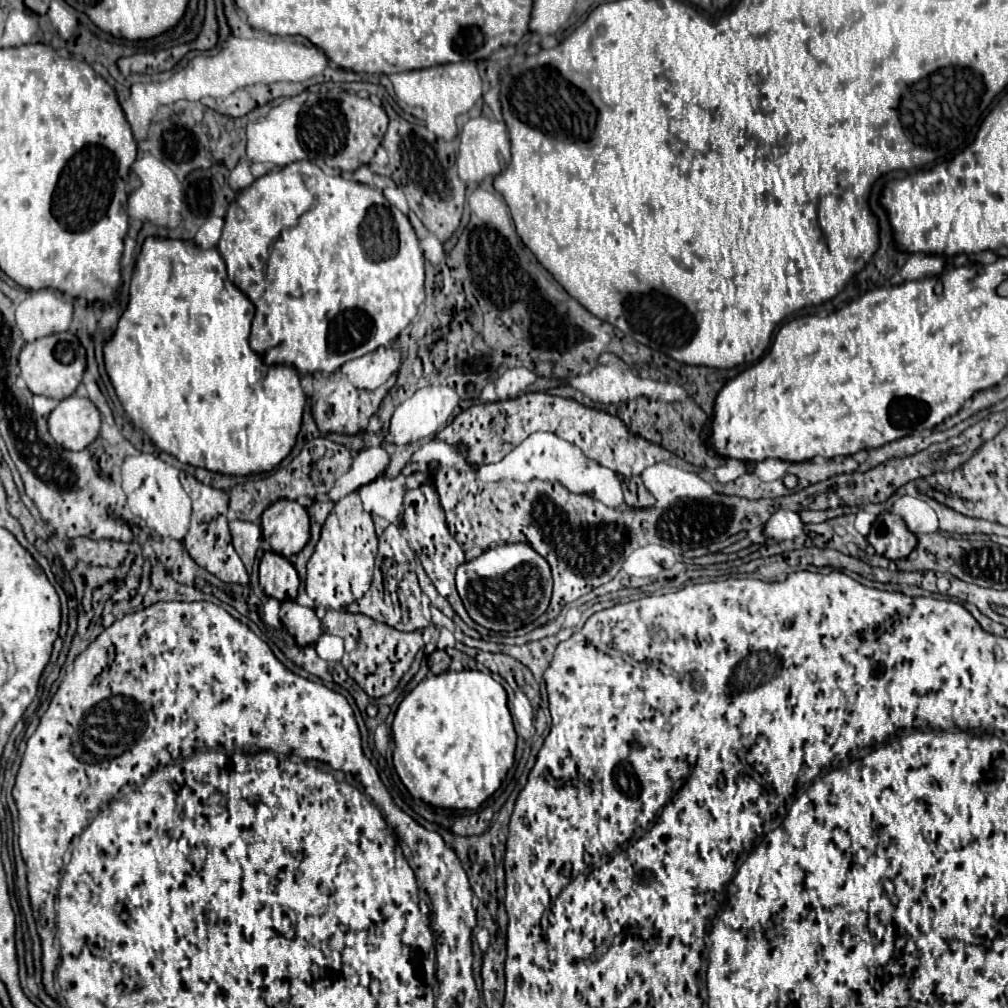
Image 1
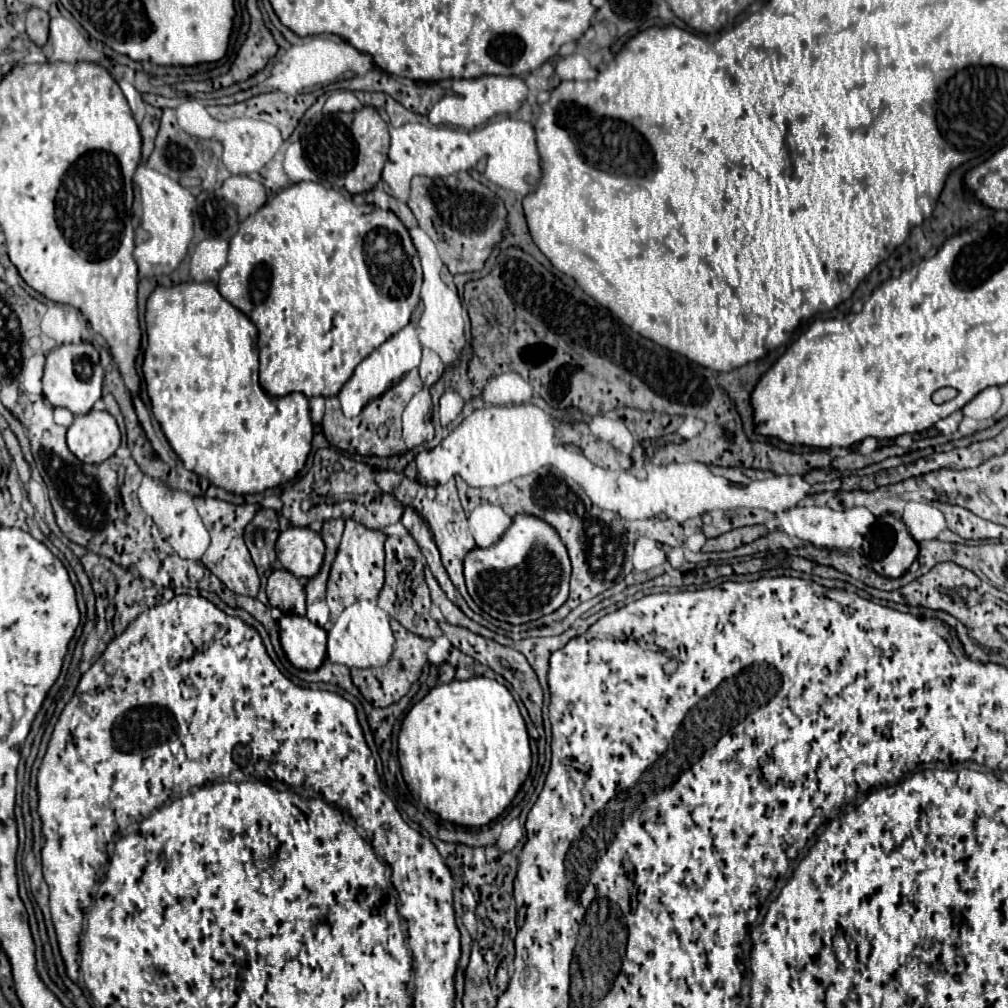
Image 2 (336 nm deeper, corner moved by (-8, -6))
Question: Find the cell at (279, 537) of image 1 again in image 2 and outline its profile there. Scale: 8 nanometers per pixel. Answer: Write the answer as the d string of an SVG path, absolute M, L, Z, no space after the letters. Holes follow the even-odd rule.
M287 528L277 540L277 558L297 578L311 578L323 564L325 544L311 528Z

